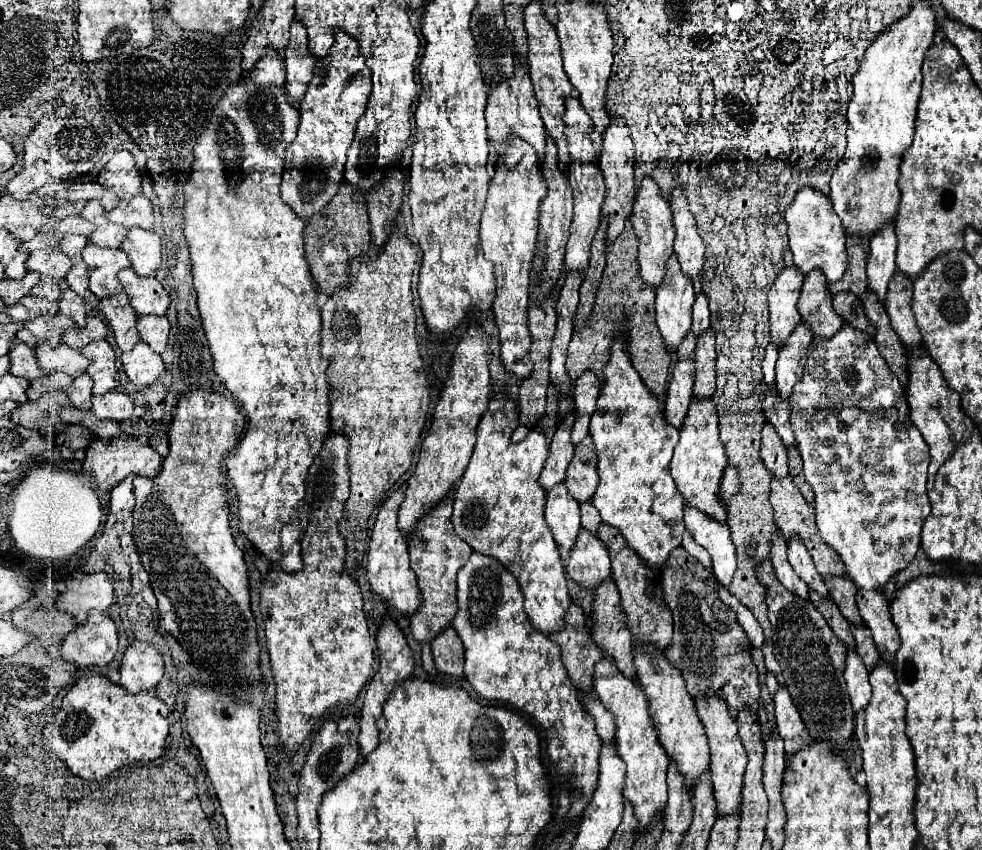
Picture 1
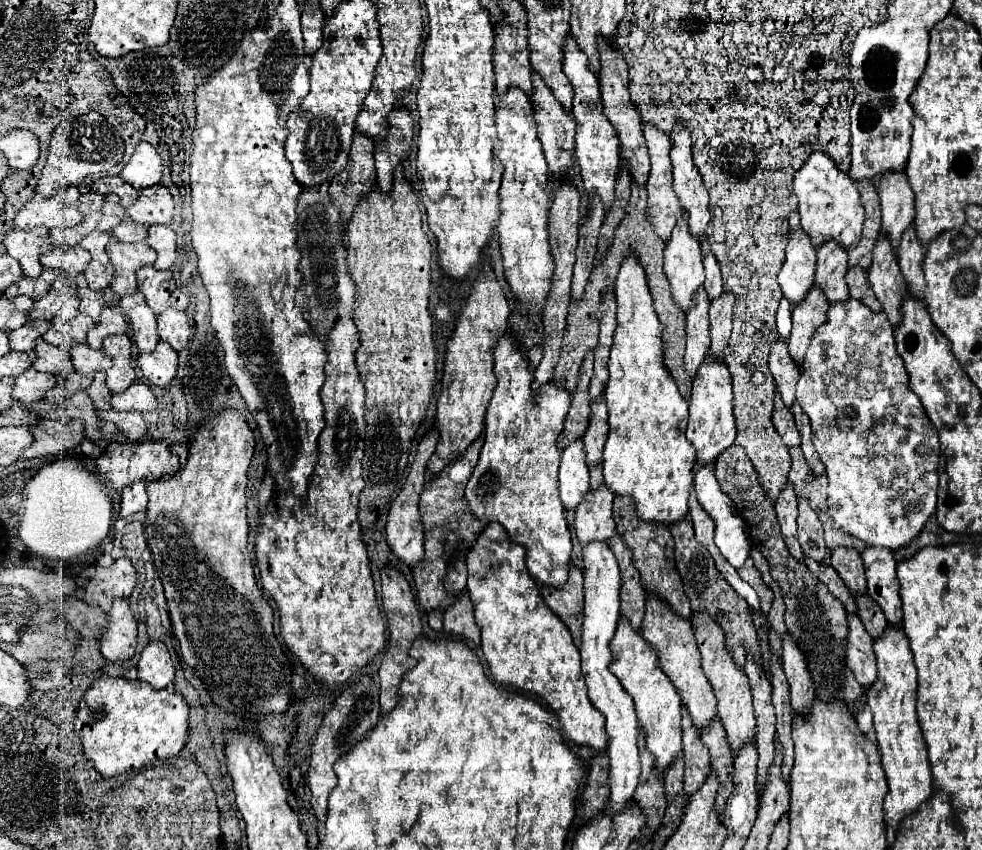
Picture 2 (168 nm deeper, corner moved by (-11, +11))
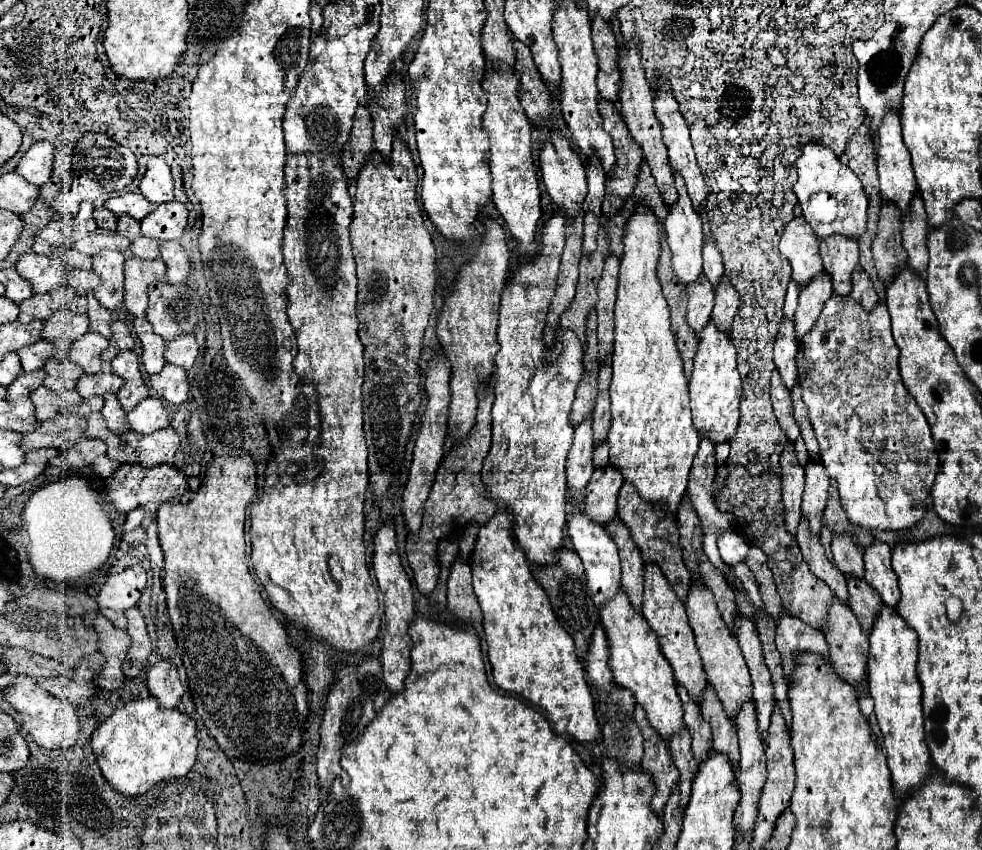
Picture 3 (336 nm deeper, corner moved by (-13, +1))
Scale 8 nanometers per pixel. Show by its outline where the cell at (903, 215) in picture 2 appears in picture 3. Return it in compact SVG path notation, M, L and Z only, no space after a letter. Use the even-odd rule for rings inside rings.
M888 110L884 114L884 120L878 128L878 136L876 136L876 166L878 166L878 178L880 178L880 192L882 198L886 202L894 202L896 206L902 208L902 212L906 212L908 202L912 200L914 192L916 192L916 180L914 180L914 172L912 172L912 164L910 164L910 154L908 148L902 142L902 130L900 130L900 116L896 110Z

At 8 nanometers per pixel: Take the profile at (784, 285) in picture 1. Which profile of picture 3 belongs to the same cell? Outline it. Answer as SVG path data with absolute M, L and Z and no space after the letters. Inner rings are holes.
M796 216L784 226L784 234L778 248L790 260L792 278L796 278L800 286L820 274L822 258L818 254L818 238L802 216Z

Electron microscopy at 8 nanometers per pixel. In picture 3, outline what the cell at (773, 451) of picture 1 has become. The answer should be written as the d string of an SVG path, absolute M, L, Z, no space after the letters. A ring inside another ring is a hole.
M778 370L772 372L770 396L772 396L772 404L774 404L774 412L776 412L780 428L784 430L784 434L786 434L788 440L796 440L800 436L800 428L798 428L798 424L794 420L794 408L792 408L790 390L782 384Z

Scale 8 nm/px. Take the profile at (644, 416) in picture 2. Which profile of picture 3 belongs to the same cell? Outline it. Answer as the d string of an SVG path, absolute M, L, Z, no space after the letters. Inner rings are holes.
M636 202L636 212L630 216L624 228L622 244L624 256L620 260L620 280L618 280L618 298L616 298L616 326L614 326L614 352L612 352L612 426L608 434L610 444L610 464L614 464L624 480L640 492L644 500L660 502L668 506L670 512L678 510L678 504L686 492L688 472L692 460L698 452L700 434L692 426L690 398L688 398L688 380L684 376L682 358L670 330L670 308L662 296L662 286L656 274L660 258L660 238L662 230L658 218L648 206Z

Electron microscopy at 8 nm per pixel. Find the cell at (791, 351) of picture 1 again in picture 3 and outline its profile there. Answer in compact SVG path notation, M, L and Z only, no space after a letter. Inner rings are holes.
M820 272L818 276L814 276L802 290L800 290L800 300L798 300L798 308L794 314L794 324L796 324L796 332L798 332L798 340L814 326L816 318L822 312L824 302L832 296L834 288L832 288L832 280L828 274Z

